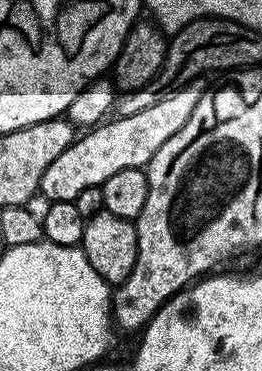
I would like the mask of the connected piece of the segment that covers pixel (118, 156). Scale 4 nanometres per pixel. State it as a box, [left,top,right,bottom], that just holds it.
[40,83,203,202]

